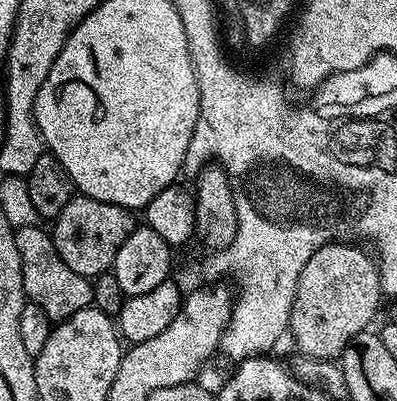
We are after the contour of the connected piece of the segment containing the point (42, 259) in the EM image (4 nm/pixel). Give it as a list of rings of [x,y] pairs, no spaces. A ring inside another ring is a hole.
[[[34,224],[16,229],[24,295],[31,304],[42,307],[42,311],[46,311],[46,315],[53,323],[59,323],[93,304],[93,282],[87,277],[78,275],[78,271],[70,271],[70,267],[62,263],[62,255],[58,255],[54,247],[51,232],[47,228],[40,228],[39,224]]]

